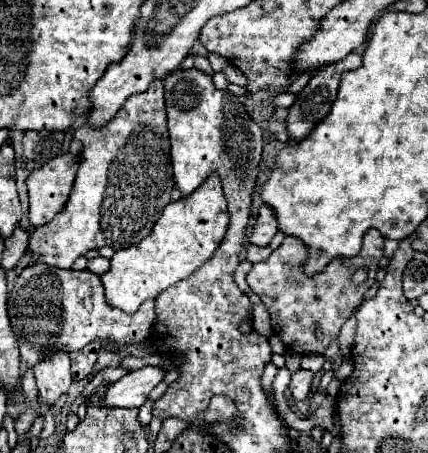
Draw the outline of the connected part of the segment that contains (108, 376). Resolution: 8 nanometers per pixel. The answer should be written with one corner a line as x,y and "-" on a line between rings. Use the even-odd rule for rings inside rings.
106,367
96,374
93,379
87,383
82,393
75,399
75,401
69,407
69,413
77,413
79,405
83,399
90,394
93,394
97,388
103,383
114,383
128,374
129,371
119,367

